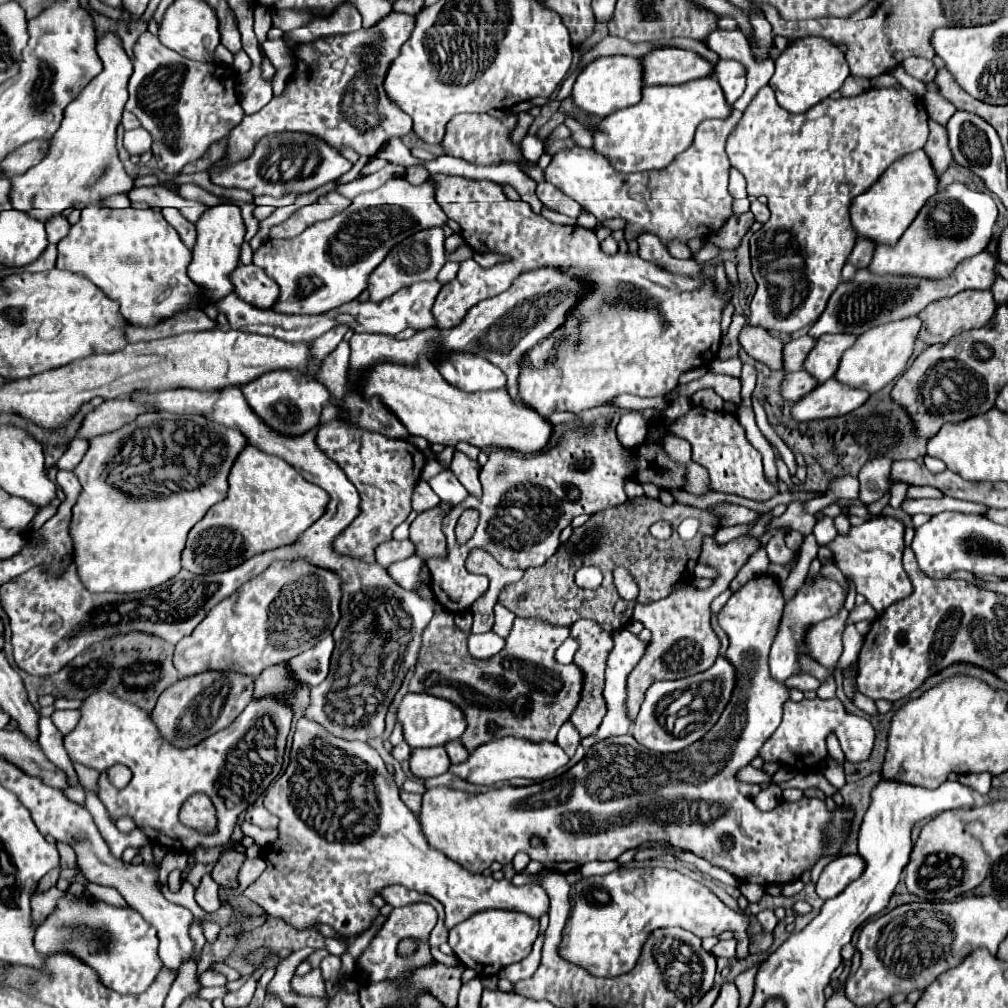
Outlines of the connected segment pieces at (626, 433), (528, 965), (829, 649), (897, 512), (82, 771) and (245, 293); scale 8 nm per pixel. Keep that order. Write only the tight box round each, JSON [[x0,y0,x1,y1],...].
[[616,411,648,447],[498,935,544,983],[804,609,848,697],[882,505,914,528],[74,763,96,791],[230,265,278,309]]

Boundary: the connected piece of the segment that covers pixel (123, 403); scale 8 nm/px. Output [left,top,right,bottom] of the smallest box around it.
[76,399,148,439]

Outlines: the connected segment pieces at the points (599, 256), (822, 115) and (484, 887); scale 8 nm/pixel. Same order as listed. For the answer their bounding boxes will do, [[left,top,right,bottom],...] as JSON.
[[432,175,724,415],[728,87,928,333],[244,663,548,935]]

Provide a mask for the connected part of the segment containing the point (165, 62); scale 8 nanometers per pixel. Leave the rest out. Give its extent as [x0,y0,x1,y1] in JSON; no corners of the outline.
[126,31,244,173]

